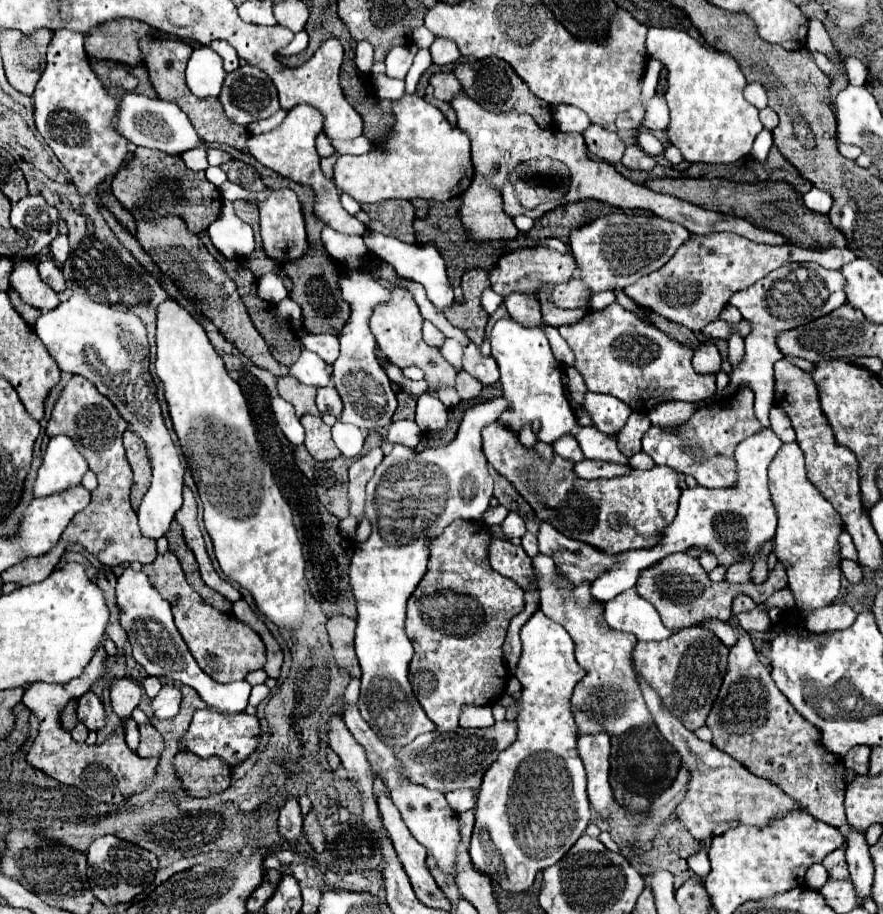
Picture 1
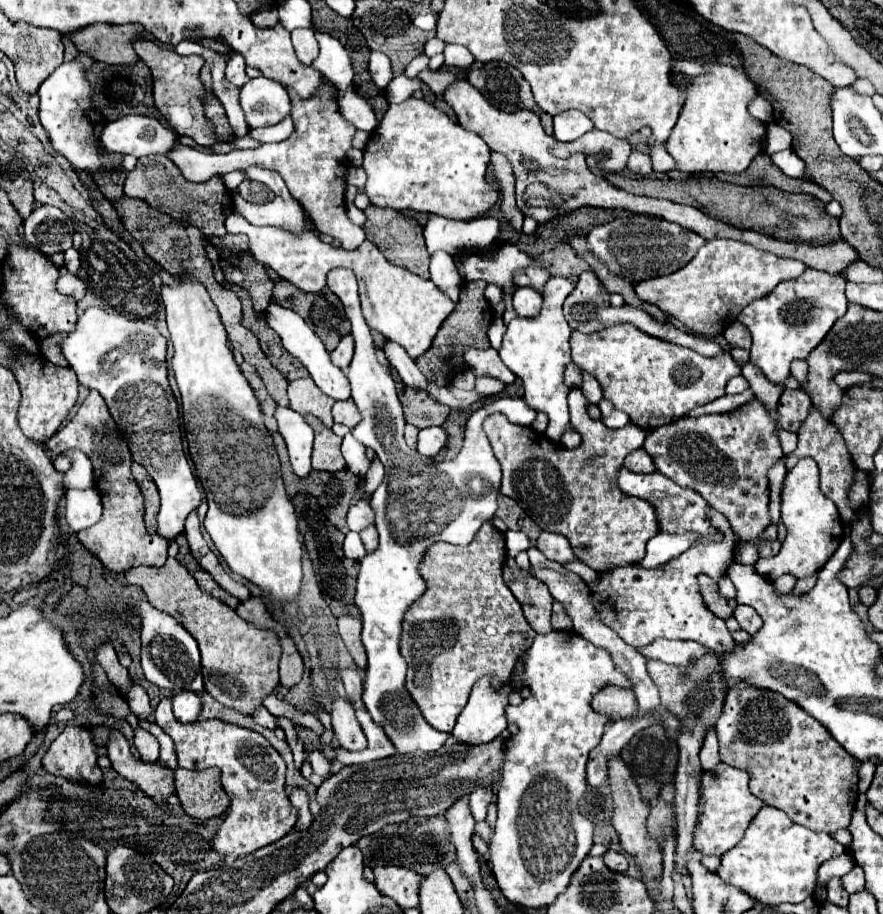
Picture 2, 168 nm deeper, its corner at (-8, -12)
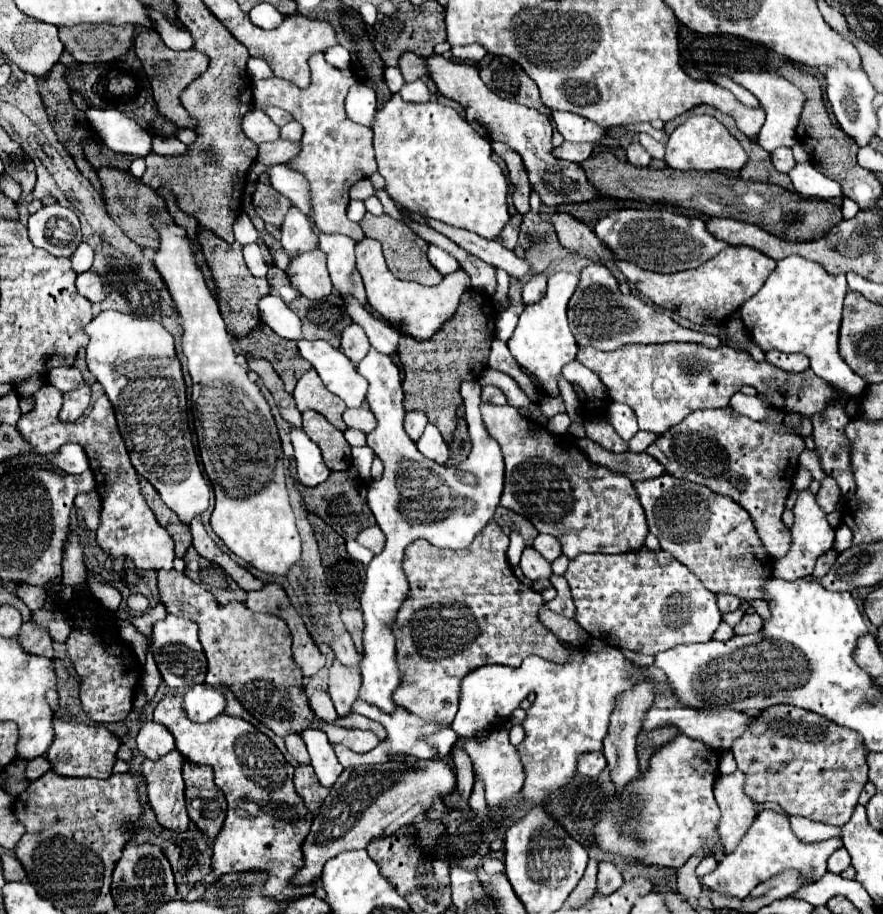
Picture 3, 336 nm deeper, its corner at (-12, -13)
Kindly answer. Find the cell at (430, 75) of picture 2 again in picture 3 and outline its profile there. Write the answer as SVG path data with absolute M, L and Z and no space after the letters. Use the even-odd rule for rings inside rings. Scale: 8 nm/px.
M403 53L399 59L399 69L401 69L405 81L415 81L415 79L421 79L423 75L429 75L425 59L415 53Z

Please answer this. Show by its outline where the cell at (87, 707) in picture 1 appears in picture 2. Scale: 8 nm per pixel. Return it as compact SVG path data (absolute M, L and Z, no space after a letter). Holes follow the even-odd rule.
M111 730L111 742L107 750L113 770L127 778L129 782L133 782L135 786L139 786L149 798L155 800L157 806L165 806L167 798L175 794L173 770L159 764L145 764L137 760L131 754L129 744L119 730Z

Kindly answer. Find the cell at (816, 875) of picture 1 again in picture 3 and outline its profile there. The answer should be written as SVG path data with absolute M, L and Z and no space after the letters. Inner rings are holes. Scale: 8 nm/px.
M839 849L839 851L835 851L835 853L829 857L829 871L831 871L831 873L841 873L841 871L845 871L849 865L851 865L851 857L847 855L845 849Z

